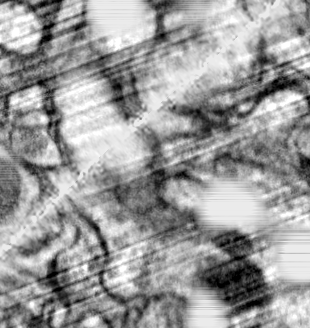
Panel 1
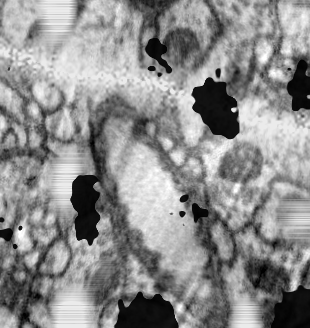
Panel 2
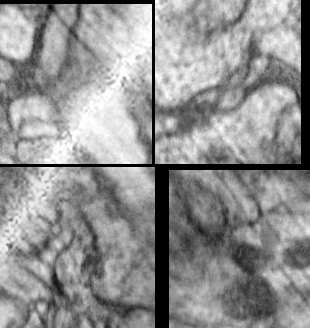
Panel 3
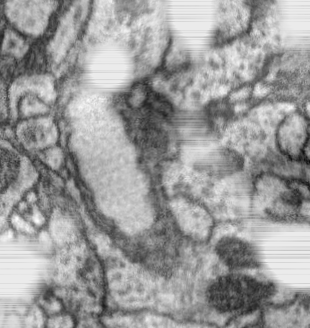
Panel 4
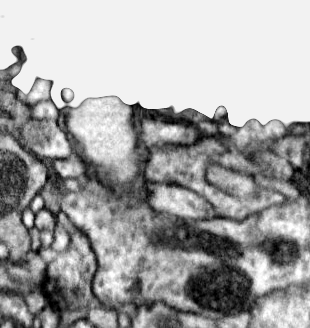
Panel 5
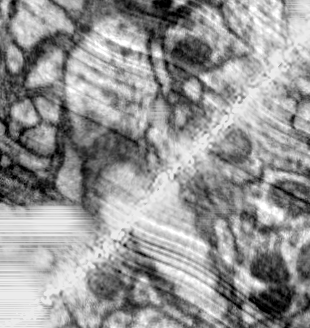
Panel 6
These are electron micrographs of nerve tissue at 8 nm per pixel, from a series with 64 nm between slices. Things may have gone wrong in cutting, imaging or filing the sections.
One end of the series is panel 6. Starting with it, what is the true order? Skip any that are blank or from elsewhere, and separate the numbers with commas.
6, 2, 4, 3, 1, 5

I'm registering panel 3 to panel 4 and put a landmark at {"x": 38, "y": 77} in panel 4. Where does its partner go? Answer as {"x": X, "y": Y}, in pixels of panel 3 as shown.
{"x": 35, "y": 100}

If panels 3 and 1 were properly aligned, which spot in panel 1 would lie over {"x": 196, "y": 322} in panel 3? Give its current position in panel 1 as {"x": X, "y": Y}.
{"x": 179, "y": 301}

